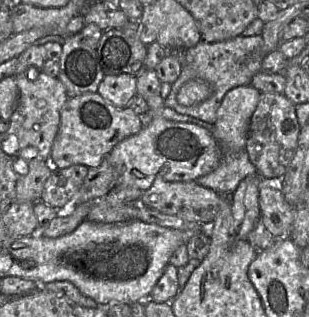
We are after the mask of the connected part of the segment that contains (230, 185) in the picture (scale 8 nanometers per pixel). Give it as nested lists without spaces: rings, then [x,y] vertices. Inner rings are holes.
[[[246,149],[223,151],[219,166],[211,173],[199,177],[198,184],[210,188],[218,194],[225,194],[232,203],[232,198],[239,183],[246,177],[257,173],[249,159]]]

